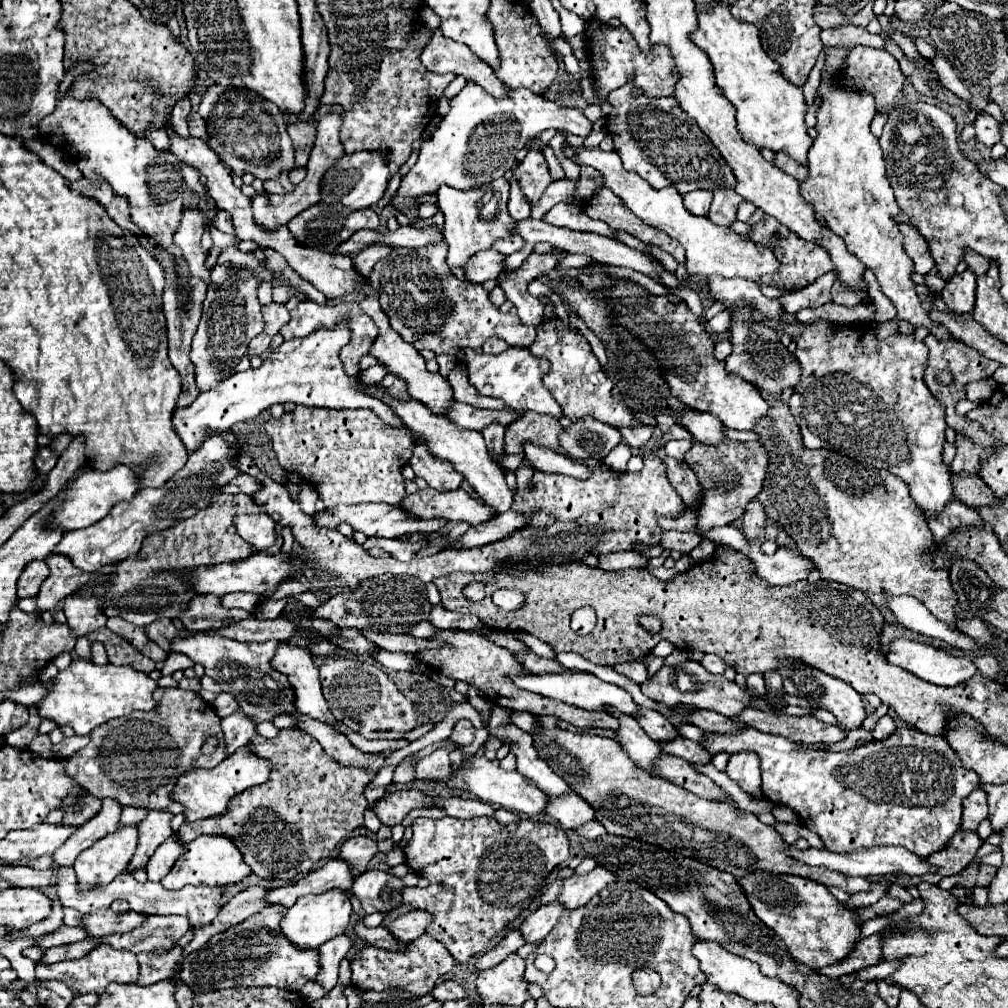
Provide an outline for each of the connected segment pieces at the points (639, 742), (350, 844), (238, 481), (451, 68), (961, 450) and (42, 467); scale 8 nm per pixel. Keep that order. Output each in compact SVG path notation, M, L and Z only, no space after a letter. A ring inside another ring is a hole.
M608 709L608 713L612 717L616 717L620 721L620 729L616 731L616 741L618 745L622 745L622 749L626 749L628 757L642 767L644 771L652 773L652 765L654 759L662 753L660 745L656 741L652 741L644 729L636 723L636 719L632 715L626 713L618 713L616 709Z
M356 835L356 837L350 837L350 839L344 841L344 845L340 847L338 859L346 861L350 865L350 871L354 873L354 877L358 877L358 875L362 875L366 871L368 861L376 853L378 851L376 851L376 841L374 839Z
M240 473L232 483L226 483L222 489L222 493L246 493L246 495L252 495L254 491L260 491L258 481L244 473Z
M438 31L432 33L430 43L422 51L422 63L434 73L456 73L464 75L468 81L476 81L490 95L502 97L506 93L504 83L490 71L490 67L466 47L450 41Z
M958 435L956 439L956 457L950 465L954 473L980 473L980 459L988 453L988 449L980 449L970 439Z
M42 447L42 449L38 449L38 453L34 457L34 469L38 473L50 473L54 469L56 461L58 461L58 457L54 455L54 451L50 447Z

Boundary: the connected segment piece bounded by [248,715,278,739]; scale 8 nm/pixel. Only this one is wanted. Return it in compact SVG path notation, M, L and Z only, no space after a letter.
M248 715L248 719L256 725L256 731L258 731L260 737L264 737L264 739L272 739L272 737L278 735L278 729L276 729L272 723L268 723L268 721L254 721L250 715Z

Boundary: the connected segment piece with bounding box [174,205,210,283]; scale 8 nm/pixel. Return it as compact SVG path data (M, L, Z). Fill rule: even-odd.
M190 205L182 211L182 221L176 229L176 239L174 243L182 249L182 257L186 259L190 267L190 275L196 275L204 279L206 283L210 281L210 271L204 267L206 251L200 247L200 239L204 233L204 223L206 217L200 207Z

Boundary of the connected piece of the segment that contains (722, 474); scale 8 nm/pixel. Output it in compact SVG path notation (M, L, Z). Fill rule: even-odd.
M724 439L718 445L694 443L684 461L696 473L700 483L700 503L696 507L690 507L690 511L696 515L696 527L702 531L730 525L742 517L748 501L762 491L764 475L768 469L768 453L758 441L742 443Z

